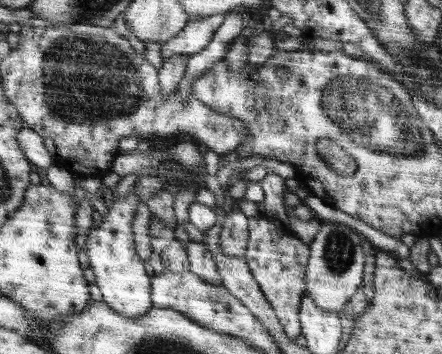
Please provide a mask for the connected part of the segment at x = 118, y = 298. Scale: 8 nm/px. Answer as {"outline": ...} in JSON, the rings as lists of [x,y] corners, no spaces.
{"outline":[[[134,187],[127,197],[114,197],[109,214],[102,219],[101,226],[91,227],[89,237],[83,249],[87,249],[89,264],[95,275],[95,285],[101,291],[103,301],[109,308],[116,309],[121,315],[135,319],[147,314],[153,307],[152,280],[143,269],[143,263],[137,255],[132,221],[137,205],[141,202],[139,190]]]}

